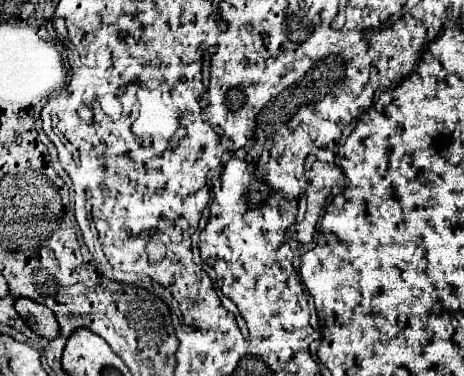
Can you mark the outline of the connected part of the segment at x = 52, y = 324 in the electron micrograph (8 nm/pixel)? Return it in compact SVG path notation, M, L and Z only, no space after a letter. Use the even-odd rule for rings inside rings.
M20 298L20 300L16 300L16 310L22 316L22 320L28 324L28 328L34 330L36 334L40 334L42 338L54 340L56 336L60 336L58 322L44 304Z

